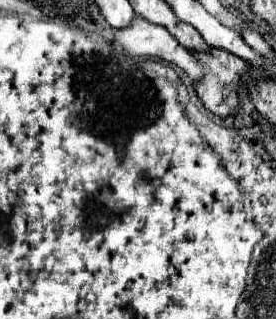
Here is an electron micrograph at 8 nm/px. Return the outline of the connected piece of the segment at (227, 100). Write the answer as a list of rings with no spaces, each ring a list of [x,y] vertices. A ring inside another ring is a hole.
[[[210,47],[210,53],[194,53],[194,57],[206,65],[206,77],[194,81],[196,95],[204,107],[218,117],[234,115],[238,107],[238,81],[248,69],[246,61],[218,47]]]

